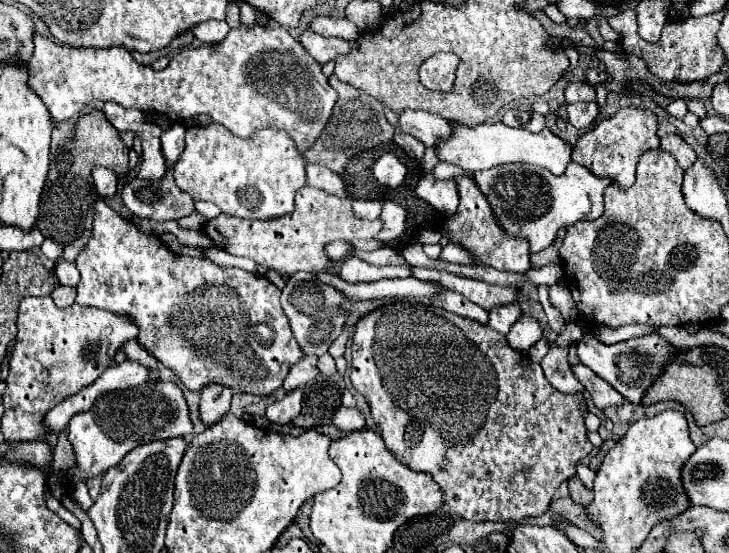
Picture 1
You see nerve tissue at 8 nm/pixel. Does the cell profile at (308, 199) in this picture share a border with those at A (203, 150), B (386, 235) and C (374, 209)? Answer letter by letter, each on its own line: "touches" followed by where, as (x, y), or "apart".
A: touches (270, 217)
B: touches (381, 228)
C: touches (360, 217)

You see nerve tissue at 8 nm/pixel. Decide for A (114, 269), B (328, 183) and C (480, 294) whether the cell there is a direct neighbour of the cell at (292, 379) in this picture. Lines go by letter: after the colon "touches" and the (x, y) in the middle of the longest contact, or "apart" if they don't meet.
A: touches (288, 371)
B: apart
C: apart

